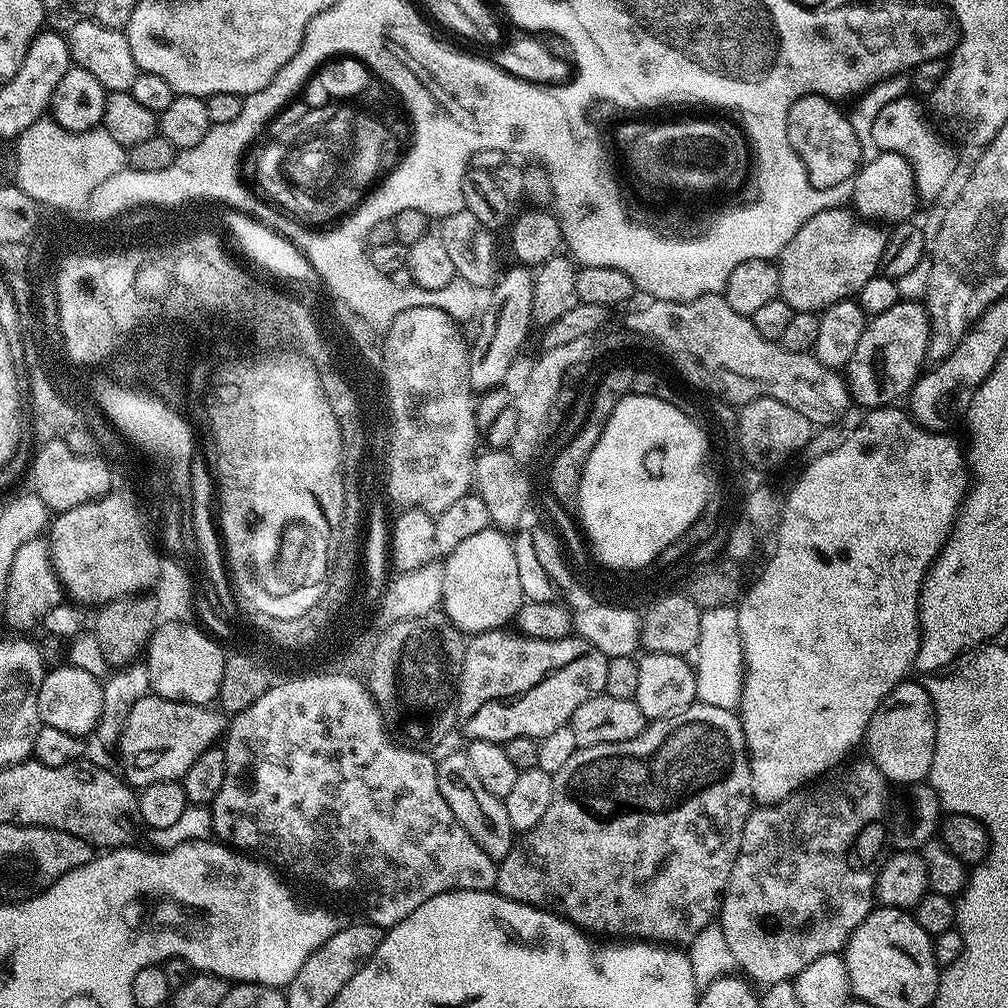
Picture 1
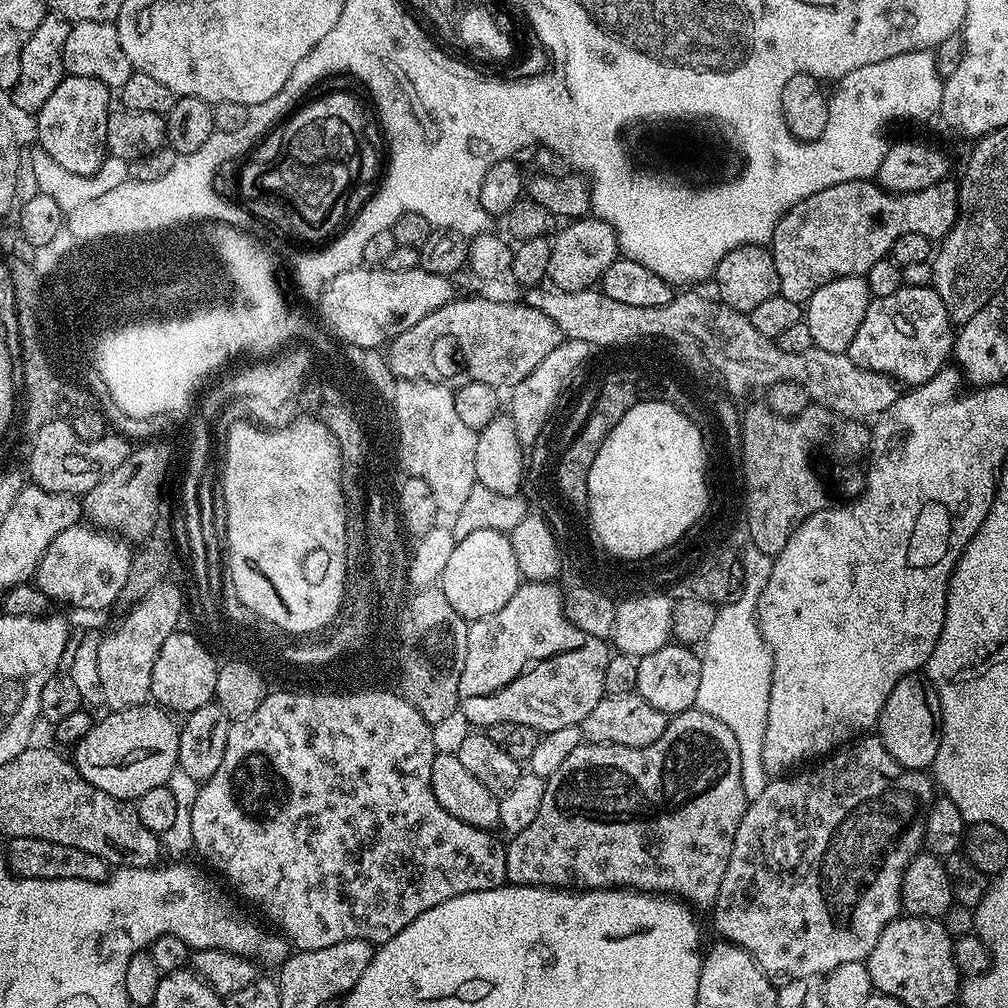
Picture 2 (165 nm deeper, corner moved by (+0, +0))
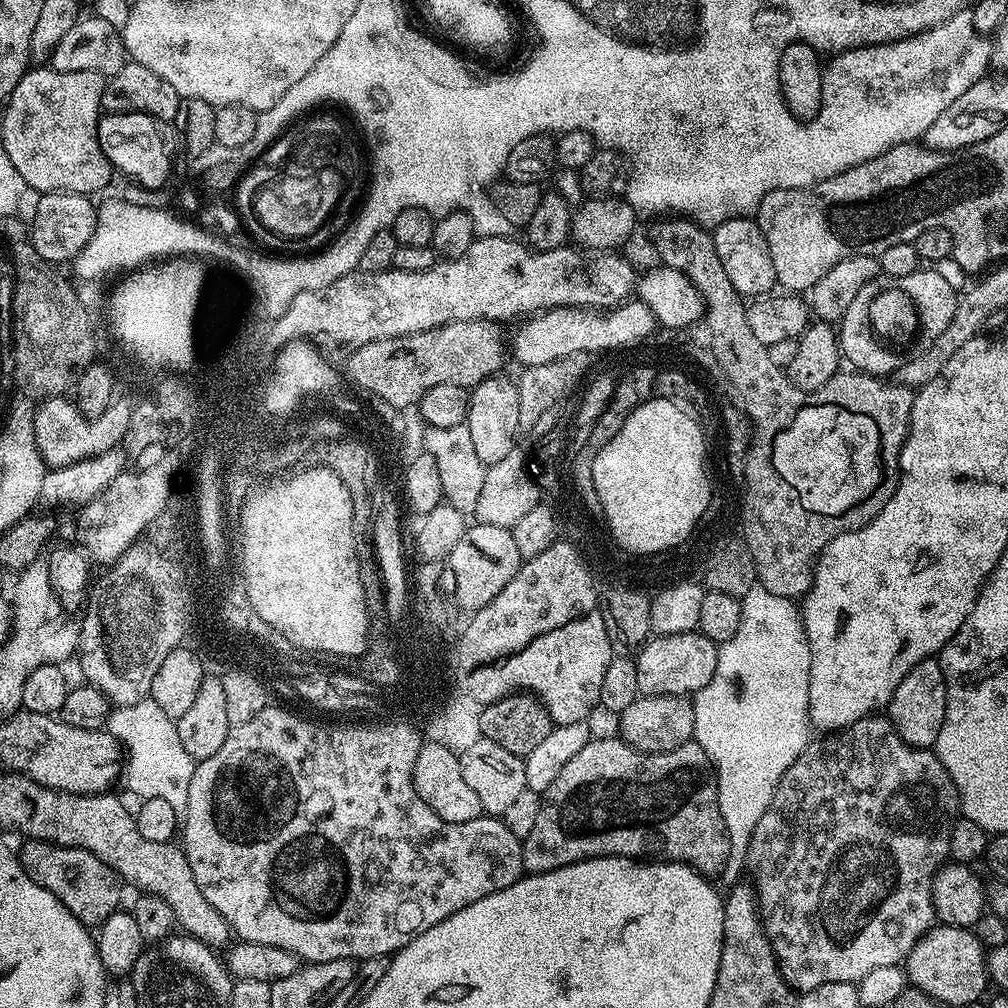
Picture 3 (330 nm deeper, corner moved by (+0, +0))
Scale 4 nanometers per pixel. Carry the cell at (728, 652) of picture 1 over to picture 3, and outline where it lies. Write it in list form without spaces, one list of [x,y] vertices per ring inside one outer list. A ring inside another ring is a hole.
[[[759,586],[746,593],[741,601],[742,622],[738,634],[716,649],[718,666],[710,682],[692,700],[694,710],[694,740],[710,761],[716,781],[718,806],[728,835],[728,861],[724,864],[722,880],[731,886],[741,879],[754,826],[766,814],[784,772],[804,753],[810,743],[808,719],[808,683],[812,651],[804,633],[804,621],[791,599],[770,594]]]

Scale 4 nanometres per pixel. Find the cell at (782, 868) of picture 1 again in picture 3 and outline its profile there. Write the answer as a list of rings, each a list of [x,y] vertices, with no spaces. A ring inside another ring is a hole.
[[[873,714],[865,720],[855,720],[848,728],[841,728],[823,738],[825,740],[813,739],[804,753],[784,772],[766,814],[762,814],[762,818],[758,818],[758,826],[754,826],[746,857],[746,872],[752,875],[750,880],[754,885],[760,919],[764,921],[764,932],[776,955],[776,963],[780,965],[780,972],[788,987],[800,994],[830,982],[856,984],[863,976],[870,974],[870,970],[878,970],[878,966],[900,964],[910,954],[912,947],[928,933],[936,920],[932,905],[932,883],[936,871],[944,867],[949,859],[950,830],[952,823],[958,819],[960,807],[954,782],[935,751],[911,748],[896,733],[891,720],[883,715]]]

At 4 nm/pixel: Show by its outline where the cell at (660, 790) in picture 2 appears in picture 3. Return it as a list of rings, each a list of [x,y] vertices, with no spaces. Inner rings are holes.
[[[619,738],[608,740],[589,740],[570,762],[566,762],[564,769],[558,773],[558,778],[550,782],[550,786],[543,792],[538,810],[538,819],[534,830],[522,842],[524,845],[524,867],[529,873],[549,872],[558,870],[562,866],[577,864],[583,860],[589,860],[595,856],[631,856],[633,858],[652,858],[663,853],[669,861],[683,862],[692,867],[695,872],[699,872],[705,878],[719,877],[724,871],[724,864],[728,861],[728,835],[724,829],[724,819],[718,806],[718,794],[716,793],[716,781],[710,771],[710,761],[704,754],[703,748],[695,742],[689,742],[678,746],[678,750],[669,752],[640,752],[636,748],[631,748]]]

